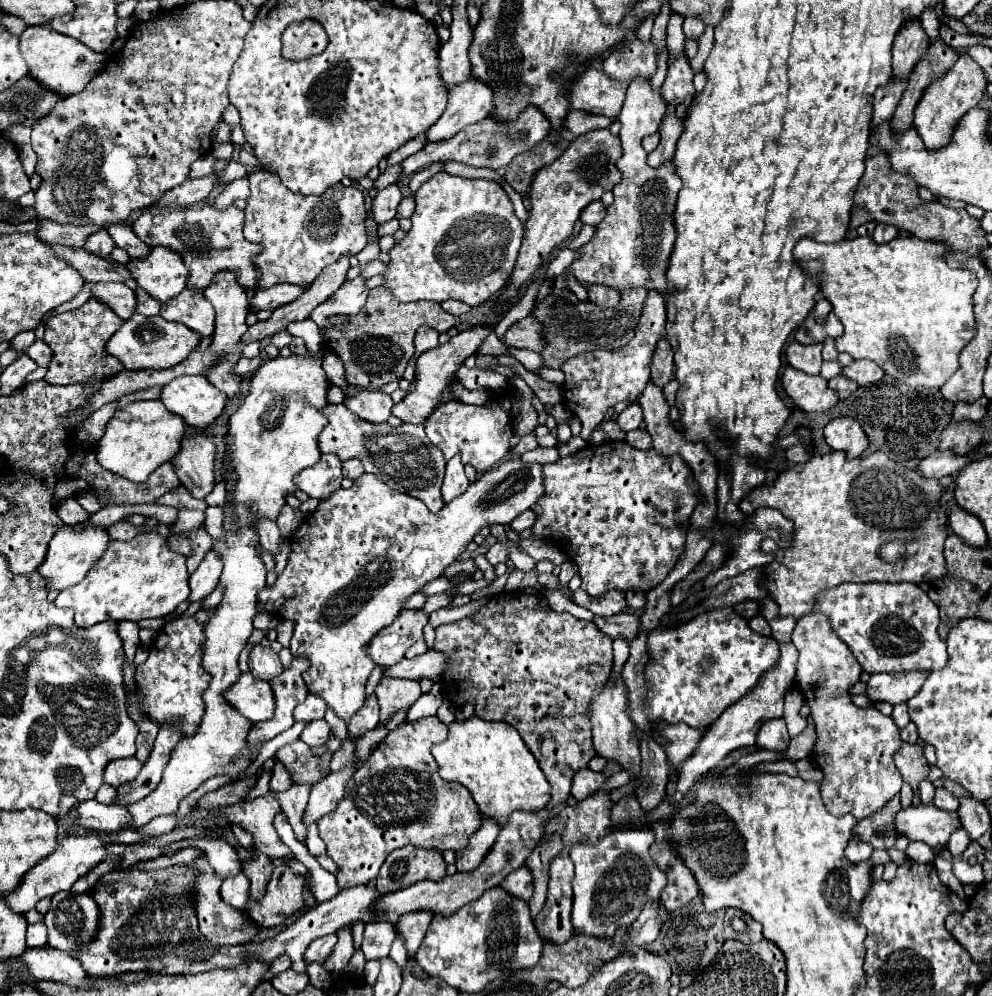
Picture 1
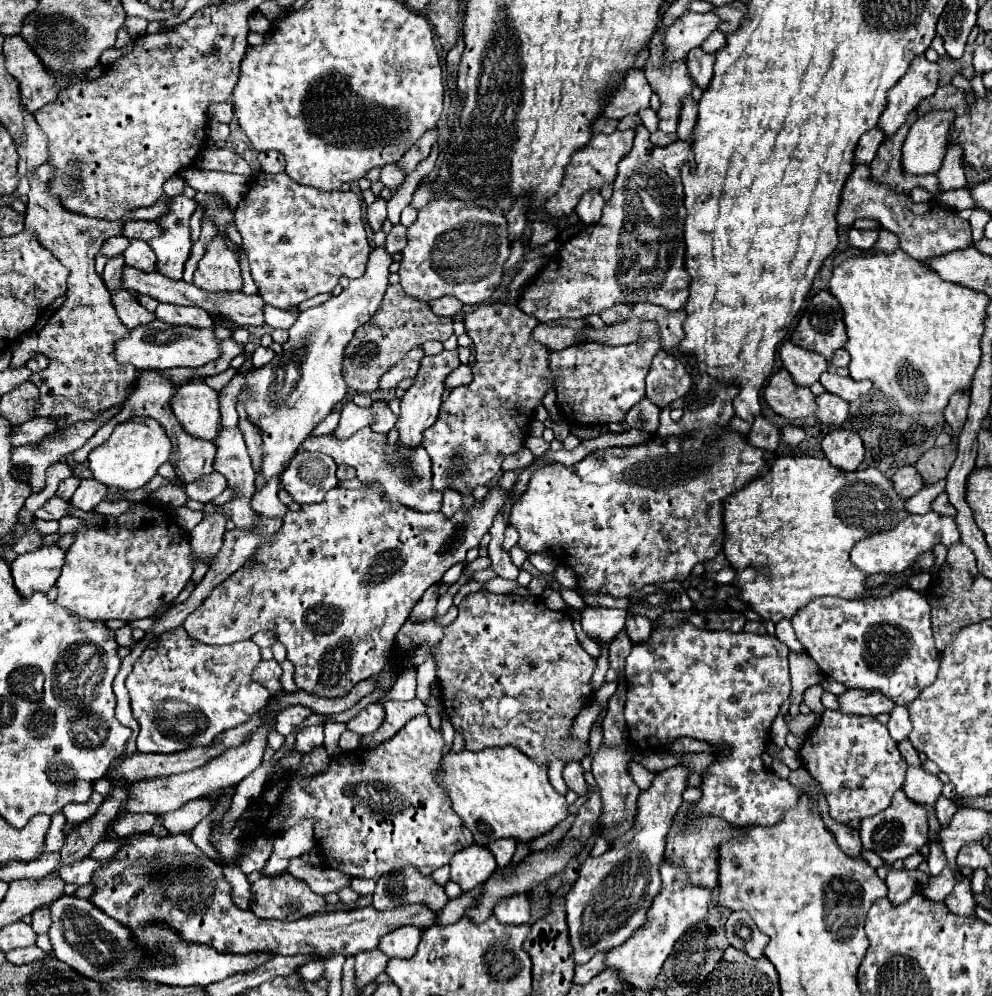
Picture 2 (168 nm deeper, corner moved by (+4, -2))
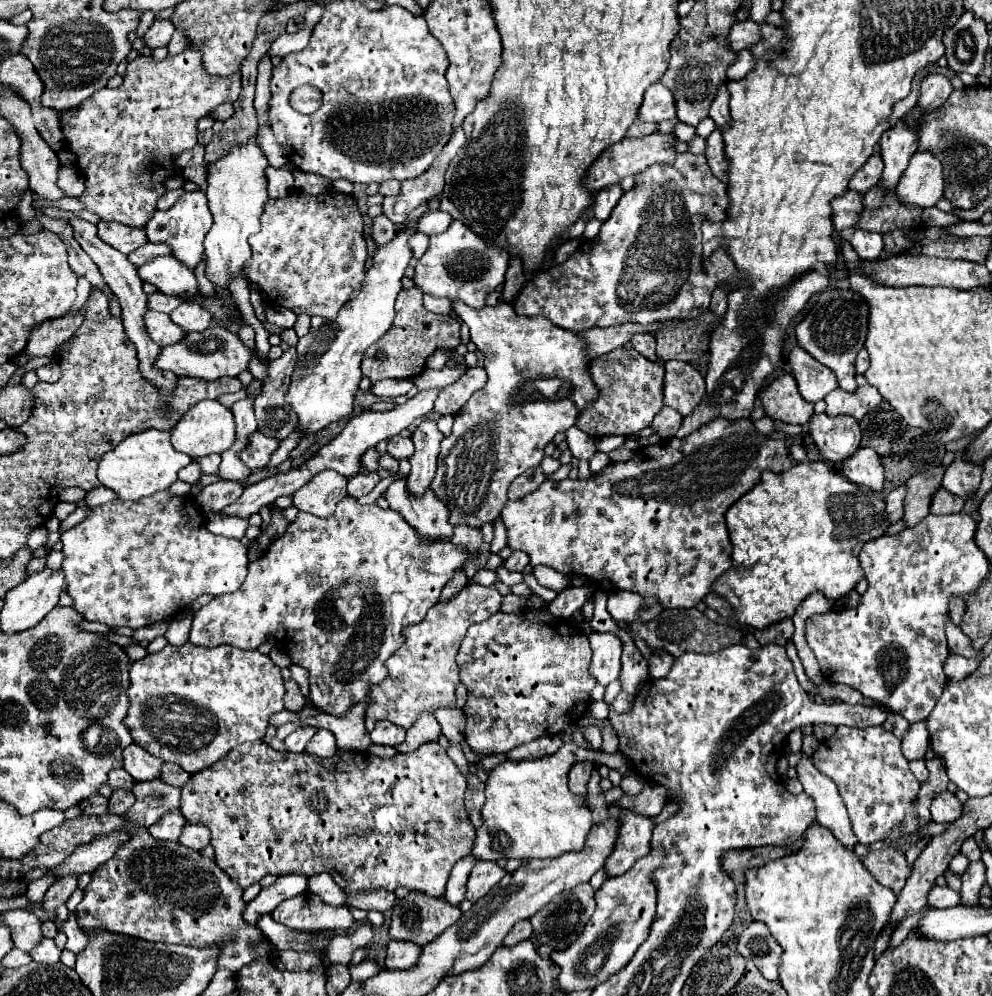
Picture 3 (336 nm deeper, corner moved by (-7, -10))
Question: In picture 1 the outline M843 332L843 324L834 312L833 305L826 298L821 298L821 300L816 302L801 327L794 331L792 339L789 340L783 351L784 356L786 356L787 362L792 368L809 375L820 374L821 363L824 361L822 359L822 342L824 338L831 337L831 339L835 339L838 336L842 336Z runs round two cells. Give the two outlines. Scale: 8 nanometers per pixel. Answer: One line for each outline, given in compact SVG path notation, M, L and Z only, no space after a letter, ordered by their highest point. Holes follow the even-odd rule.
M821 298L801 327L794 331L792 340L800 344L822 343L825 337L835 339L843 332L843 324L834 312L833 305L826 298Z
M791 339L783 352L792 368L809 375L820 374L821 363L824 361L822 359L822 343L800 344Z

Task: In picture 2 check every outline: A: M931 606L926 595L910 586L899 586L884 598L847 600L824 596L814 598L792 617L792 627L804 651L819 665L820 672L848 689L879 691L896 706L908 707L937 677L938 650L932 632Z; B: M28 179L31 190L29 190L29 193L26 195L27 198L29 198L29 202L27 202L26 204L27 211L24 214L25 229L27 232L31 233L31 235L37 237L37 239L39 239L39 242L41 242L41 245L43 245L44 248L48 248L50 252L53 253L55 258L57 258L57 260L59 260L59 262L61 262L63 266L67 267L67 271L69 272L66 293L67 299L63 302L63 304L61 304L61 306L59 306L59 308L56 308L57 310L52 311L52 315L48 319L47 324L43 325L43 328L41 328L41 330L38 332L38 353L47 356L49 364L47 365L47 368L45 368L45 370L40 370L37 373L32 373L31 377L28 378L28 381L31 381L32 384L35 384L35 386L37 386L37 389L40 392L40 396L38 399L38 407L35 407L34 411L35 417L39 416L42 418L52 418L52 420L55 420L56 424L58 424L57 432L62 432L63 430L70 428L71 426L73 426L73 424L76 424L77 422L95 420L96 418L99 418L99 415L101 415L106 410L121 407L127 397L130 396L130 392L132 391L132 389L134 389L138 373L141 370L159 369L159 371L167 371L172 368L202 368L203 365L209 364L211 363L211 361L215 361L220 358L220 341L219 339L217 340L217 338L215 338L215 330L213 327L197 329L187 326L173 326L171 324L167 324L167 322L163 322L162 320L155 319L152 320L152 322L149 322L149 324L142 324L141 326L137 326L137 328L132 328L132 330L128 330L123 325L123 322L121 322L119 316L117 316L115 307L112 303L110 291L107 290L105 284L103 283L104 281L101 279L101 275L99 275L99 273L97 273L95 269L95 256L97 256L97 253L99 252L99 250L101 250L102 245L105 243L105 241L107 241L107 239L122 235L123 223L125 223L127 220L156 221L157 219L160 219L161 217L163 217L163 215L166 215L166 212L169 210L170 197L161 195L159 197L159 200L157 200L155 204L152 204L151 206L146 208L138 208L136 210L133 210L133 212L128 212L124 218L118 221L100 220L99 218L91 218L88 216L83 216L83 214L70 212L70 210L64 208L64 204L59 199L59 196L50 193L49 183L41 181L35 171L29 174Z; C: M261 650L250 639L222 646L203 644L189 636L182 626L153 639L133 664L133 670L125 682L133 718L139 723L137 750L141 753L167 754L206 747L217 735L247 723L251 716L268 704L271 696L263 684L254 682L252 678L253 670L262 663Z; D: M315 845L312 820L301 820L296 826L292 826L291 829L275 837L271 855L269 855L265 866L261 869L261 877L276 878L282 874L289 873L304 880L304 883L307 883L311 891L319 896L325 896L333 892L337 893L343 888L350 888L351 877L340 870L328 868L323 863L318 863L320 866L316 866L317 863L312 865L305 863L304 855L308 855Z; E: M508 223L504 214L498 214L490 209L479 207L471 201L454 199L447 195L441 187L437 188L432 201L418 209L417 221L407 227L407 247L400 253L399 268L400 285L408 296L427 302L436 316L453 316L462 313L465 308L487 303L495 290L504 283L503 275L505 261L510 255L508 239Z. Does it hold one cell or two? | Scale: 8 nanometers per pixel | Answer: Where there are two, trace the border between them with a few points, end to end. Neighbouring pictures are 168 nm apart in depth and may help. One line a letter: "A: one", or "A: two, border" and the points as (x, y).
A: one
B: two, border (130, 330), (114, 345), (114, 357), (121, 363), (131, 364), (138, 372)
C: one
D: two, border (302, 858), (300, 856), (292, 857), (287, 862), (288, 872)
E: two, border (428, 303), (442, 295), (450, 295), (458, 299), (465, 307)

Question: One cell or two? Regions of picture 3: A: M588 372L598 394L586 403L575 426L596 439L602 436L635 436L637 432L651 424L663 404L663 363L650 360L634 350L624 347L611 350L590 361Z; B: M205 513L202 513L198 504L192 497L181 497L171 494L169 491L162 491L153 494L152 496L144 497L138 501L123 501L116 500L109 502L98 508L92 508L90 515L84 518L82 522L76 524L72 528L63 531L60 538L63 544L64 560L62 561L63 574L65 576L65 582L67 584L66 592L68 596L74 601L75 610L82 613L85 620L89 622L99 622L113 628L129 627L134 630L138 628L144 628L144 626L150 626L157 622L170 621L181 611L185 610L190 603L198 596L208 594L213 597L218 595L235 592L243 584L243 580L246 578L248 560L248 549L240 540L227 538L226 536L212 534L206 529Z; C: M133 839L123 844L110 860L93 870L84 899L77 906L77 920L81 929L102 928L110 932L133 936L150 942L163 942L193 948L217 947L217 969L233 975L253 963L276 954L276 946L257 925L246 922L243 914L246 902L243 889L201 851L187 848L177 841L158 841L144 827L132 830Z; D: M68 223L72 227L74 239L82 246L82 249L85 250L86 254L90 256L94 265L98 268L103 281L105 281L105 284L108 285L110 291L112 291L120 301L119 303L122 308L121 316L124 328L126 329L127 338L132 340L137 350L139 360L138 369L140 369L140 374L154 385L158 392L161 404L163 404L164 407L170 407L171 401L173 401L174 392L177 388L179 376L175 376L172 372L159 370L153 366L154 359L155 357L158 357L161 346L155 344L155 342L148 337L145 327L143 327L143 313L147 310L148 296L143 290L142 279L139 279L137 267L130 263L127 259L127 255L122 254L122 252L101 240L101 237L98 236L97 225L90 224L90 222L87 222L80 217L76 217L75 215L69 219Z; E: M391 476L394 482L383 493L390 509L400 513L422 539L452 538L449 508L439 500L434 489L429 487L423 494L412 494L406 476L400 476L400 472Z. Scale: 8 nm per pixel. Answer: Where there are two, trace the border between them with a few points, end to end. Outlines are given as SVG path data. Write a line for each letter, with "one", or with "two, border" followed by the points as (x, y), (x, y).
A: one
B: one
C: one
D: one
E: one

